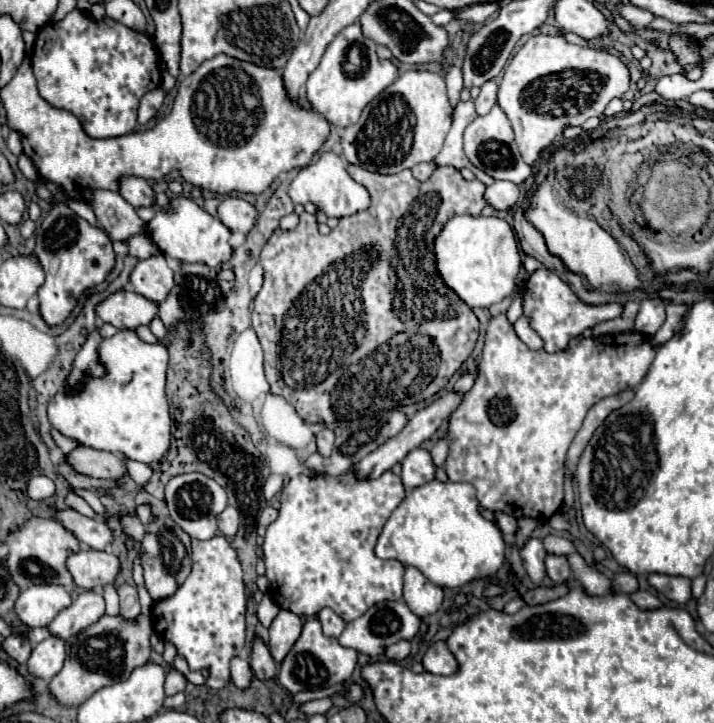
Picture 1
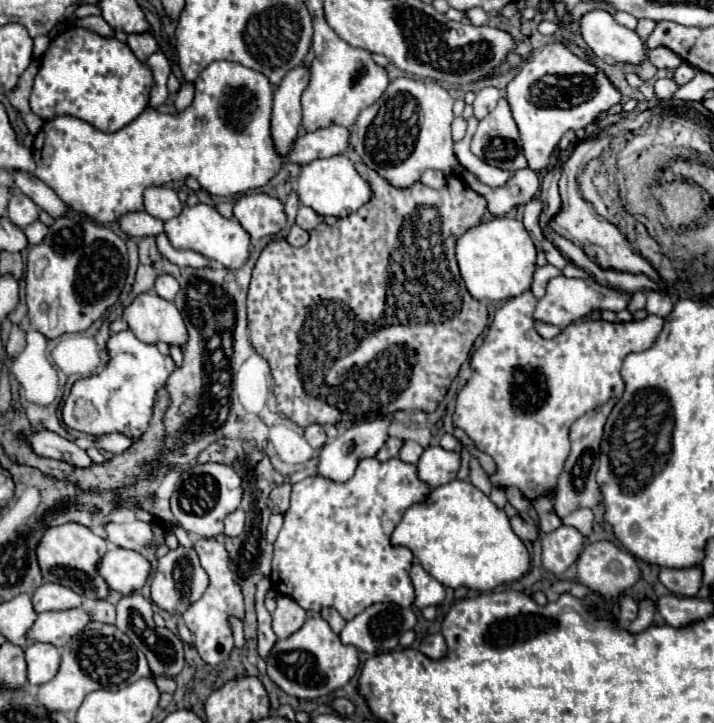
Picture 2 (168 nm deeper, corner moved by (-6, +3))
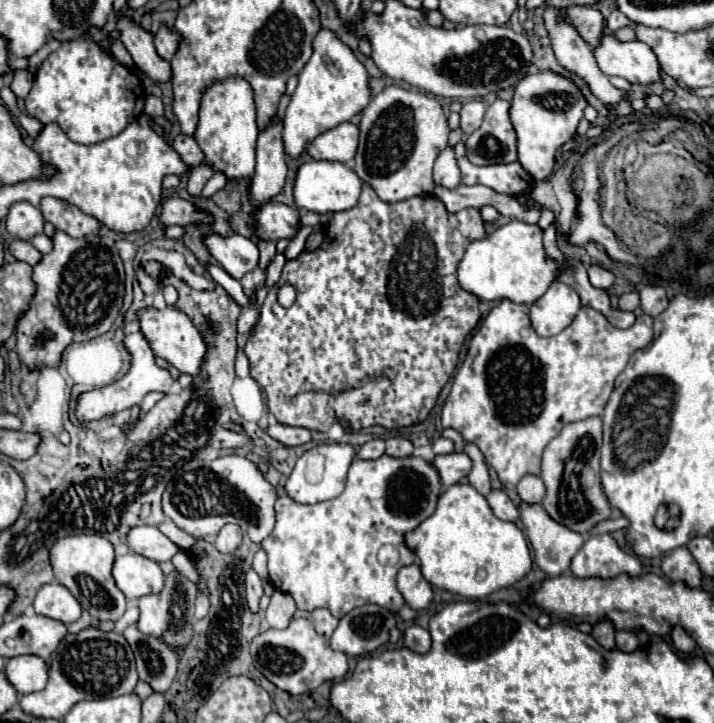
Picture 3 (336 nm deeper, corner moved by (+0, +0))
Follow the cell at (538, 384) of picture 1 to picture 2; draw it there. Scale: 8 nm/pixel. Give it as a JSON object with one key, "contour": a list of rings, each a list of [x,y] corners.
{"contour":[[[525,292],[525,294],[521,294],[521,296],[515,296],[515,298],[507,300],[507,302],[495,312],[493,322],[491,322],[491,326],[489,326],[489,330],[487,330],[487,336],[485,336],[483,344],[475,350],[475,354],[473,354],[473,358],[471,358],[471,370],[473,370],[473,374],[471,374],[469,382],[463,386],[463,390],[457,394],[457,404],[455,404],[455,412],[453,412],[453,426],[455,426],[455,428],[461,428],[461,430],[475,442],[475,446],[477,446],[481,452],[489,454],[489,456],[497,462],[497,472],[491,476],[491,484],[501,486],[501,488],[503,488],[503,486],[517,486],[517,488],[525,494],[525,498],[529,498],[529,500],[539,498],[539,496],[549,494],[549,492],[555,492],[557,478],[559,478],[559,474],[561,474],[561,470],[563,470],[563,464],[565,464],[565,460],[567,460],[567,456],[569,456],[569,426],[571,426],[579,416],[583,416],[583,414],[587,414],[587,412],[599,408],[599,404],[605,404],[607,400],[619,398],[619,396],[623,394],[625,384],[623,384],[623,380],[621,380],[619,370],[621,370],[621,364],[623,364],[625,356],[627,356],[629,352],[643,352],[643,350],[651,348],[653,342],[657,340],[661,328],[663,328],[663,322],[665,322],[665,320],[659,318],[659,316],[647,316],[647,318],[643,318],[643,320],[631,320],[631,322],[607,322],[607,320],[601,320],[601,318],[599,318],[599,320],[579,320],[579,322],[573,322],[573,324],[569,324],[567,328],[563,328],[555,338],[545,340],[543,336],[539,336],[539,334],[535,332],[535,324],[533,324],[535,304],[537,304],[537,298],[535,298],[531,292]]]}

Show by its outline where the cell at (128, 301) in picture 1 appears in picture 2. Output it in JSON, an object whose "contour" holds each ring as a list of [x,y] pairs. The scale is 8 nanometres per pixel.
{"contour":[[[149,292],[139,294],[131,306],[123,310],[133,334],[145,344],[165,342],[169,346],[179,346],[187,342],[187,328],[181,312],[173,302]]]}

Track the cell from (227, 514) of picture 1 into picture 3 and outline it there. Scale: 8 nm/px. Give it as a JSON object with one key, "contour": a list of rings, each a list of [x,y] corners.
{"contour":[[[229,523],[229,525],[225,525],[225,527],[219,531],[217,541],[215,541],[215,547],[217,547],[217,551],[221,551],[221,553],[233,553],[233,551],[239,547],[241,537],[243,537],[241,527],[235,525],[235,523]]]}

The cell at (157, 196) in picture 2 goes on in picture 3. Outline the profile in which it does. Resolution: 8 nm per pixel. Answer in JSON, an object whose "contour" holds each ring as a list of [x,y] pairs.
{"contour":[[[169,197],[161,205],[159,223],[161,225],[189,225],[189,223],[211,223],[211,217],[203,211],[197,211],[195,205],[181,197]]]}

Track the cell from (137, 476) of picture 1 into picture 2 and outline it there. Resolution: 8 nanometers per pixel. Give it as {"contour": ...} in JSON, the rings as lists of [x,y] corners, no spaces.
{"contour":[[[115,432],[115,434],[111,434],[111,436],[103,436],[101,440],[97,440],[95,446],[97,446],[97,448],[103,448],[103,450],[107,450],[107,452],[117,454],[117,452],[127,450],[127,448],[131,446],[131,440],[129,440],[127,436],[123,436],[121,432]]]}

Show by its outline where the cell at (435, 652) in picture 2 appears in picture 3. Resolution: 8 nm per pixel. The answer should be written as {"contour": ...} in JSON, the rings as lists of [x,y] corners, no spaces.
{"contour":[[[411,625],[403,633],[403,643],[407,649],[411,649],[415,653],[427,653],[431,649],[431,635],[427,629],[423,629],[419,625]]]}

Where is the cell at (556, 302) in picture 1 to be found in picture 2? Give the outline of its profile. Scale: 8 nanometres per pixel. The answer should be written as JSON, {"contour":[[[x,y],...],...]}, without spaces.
{"contour":[[[557,276],[557,278],[553,278],[553,280],[547,284],[547,294],[537,302],[535,320],[553,324],[553,326],[557,326],[557,328],[565,328],[565,326],[569,326],[573,320],[585,318],[585,316],[591,314],[593,310],[613,310],[613,312],[625,310],[629,300],[631,300],[631,294],[625,294],[625,292],[619,292],[619,290],[613,290],[613,288],[605,288],[605,286],[597,284],[597,282],[591,280],[591,278],[581,280],[581,278]]]}

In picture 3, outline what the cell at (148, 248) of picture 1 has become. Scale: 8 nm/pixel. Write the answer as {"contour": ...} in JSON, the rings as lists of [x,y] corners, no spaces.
{"contour":[[[205,265],[205,269],[207,269],[207,273],[213,277],[213,281],[217,281],[239,305],[249,303],[249,297],[243,293],[241,285],[239,285],[223,267],[219,267],[219,265]]]}

